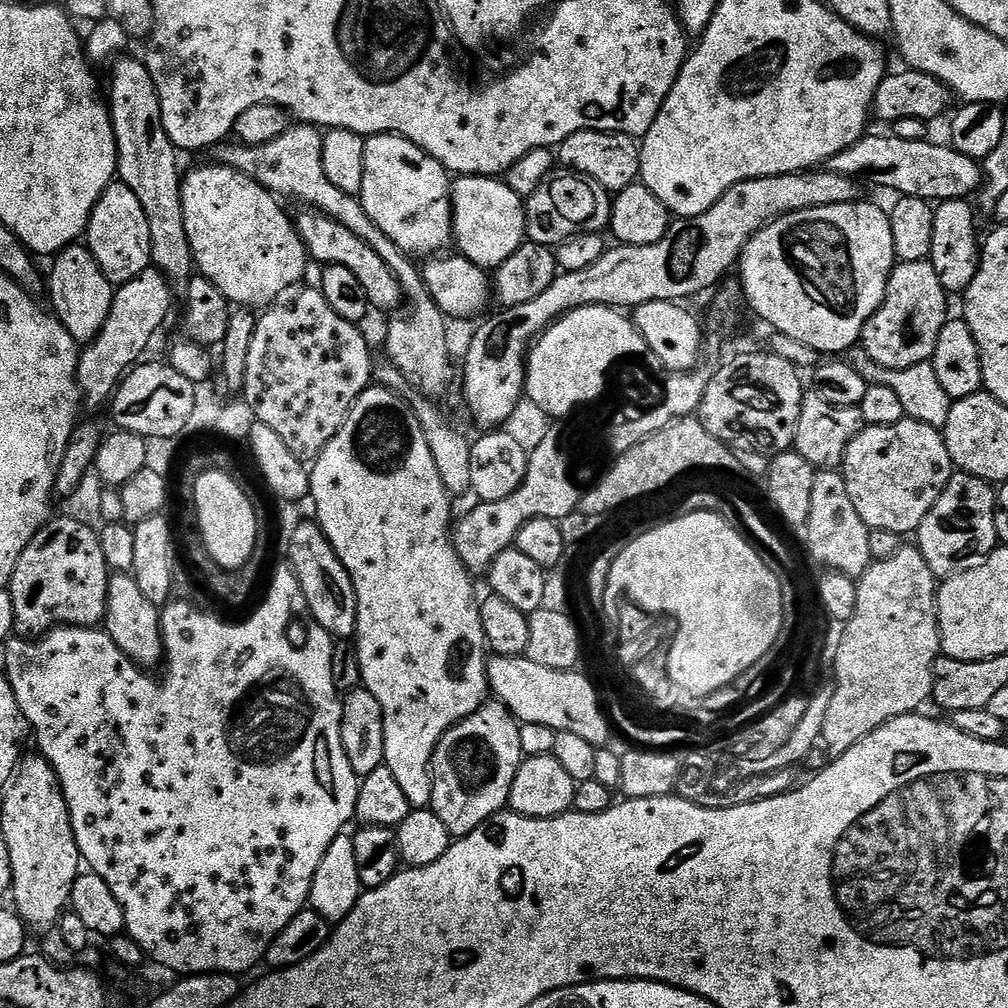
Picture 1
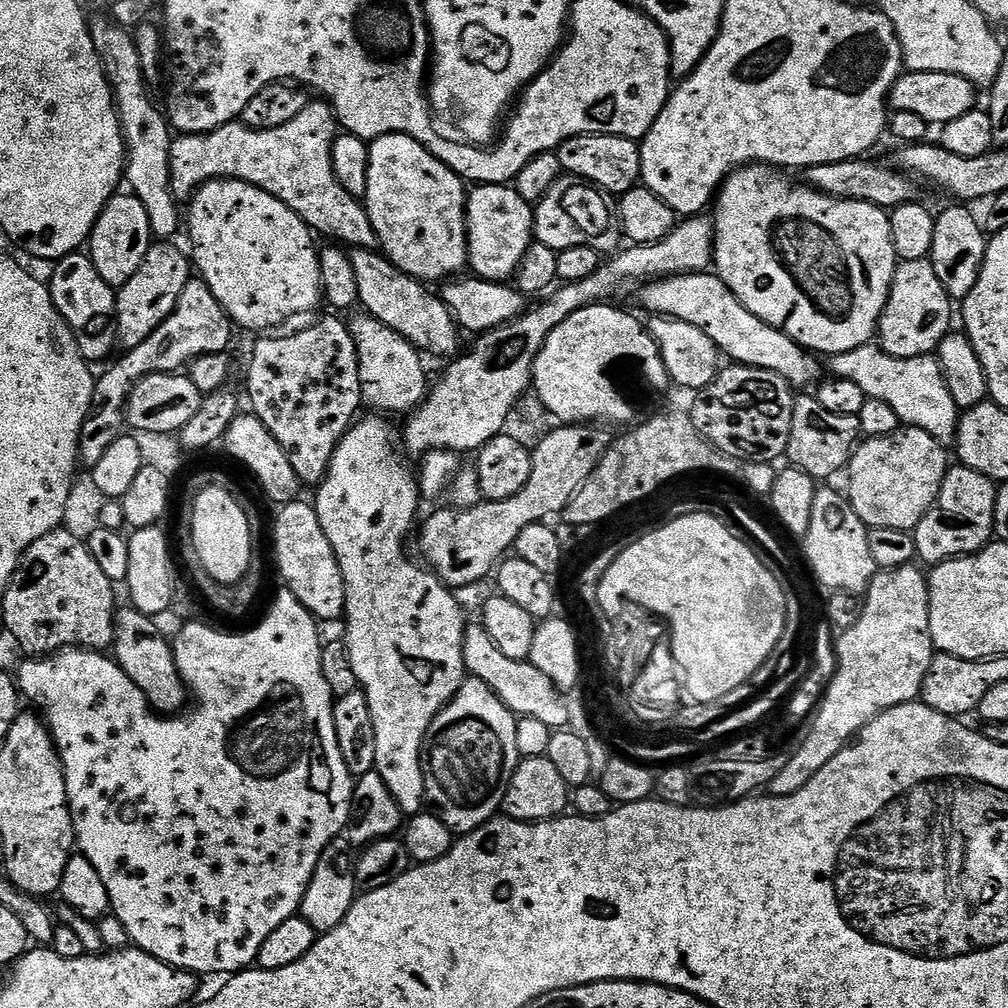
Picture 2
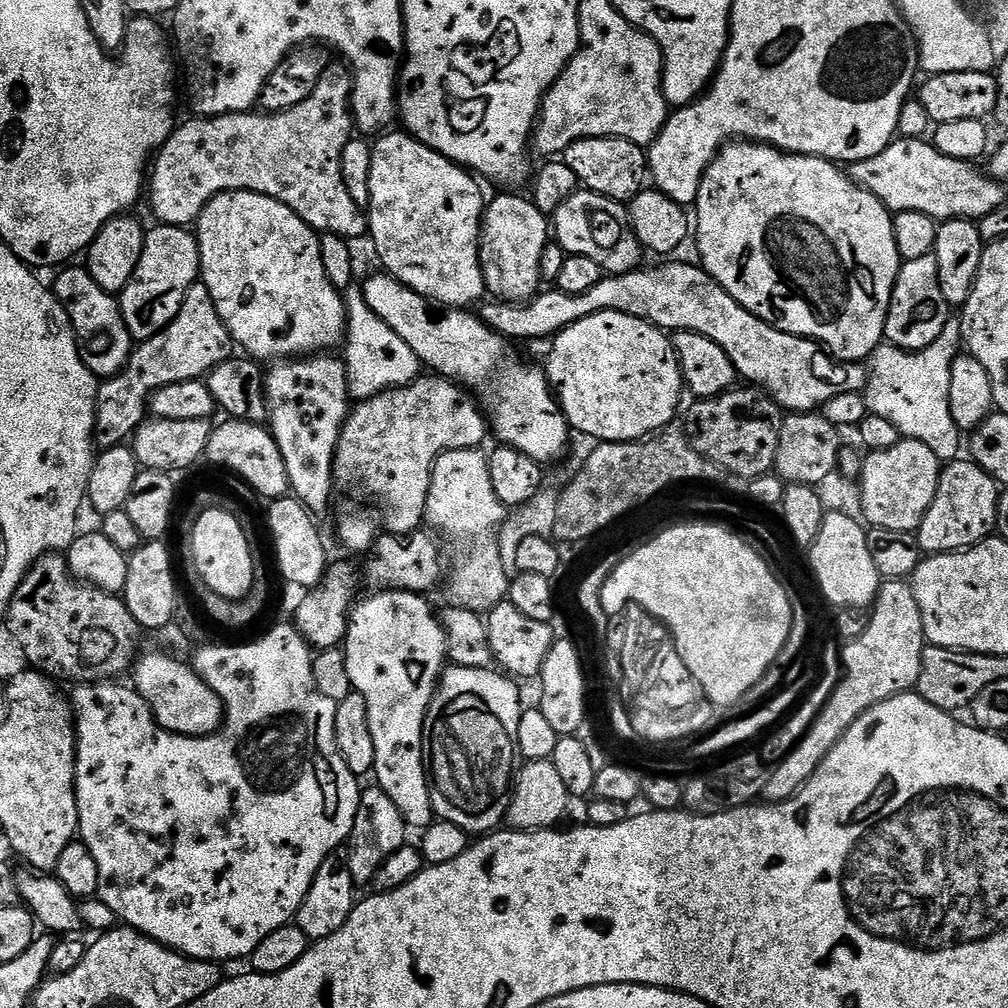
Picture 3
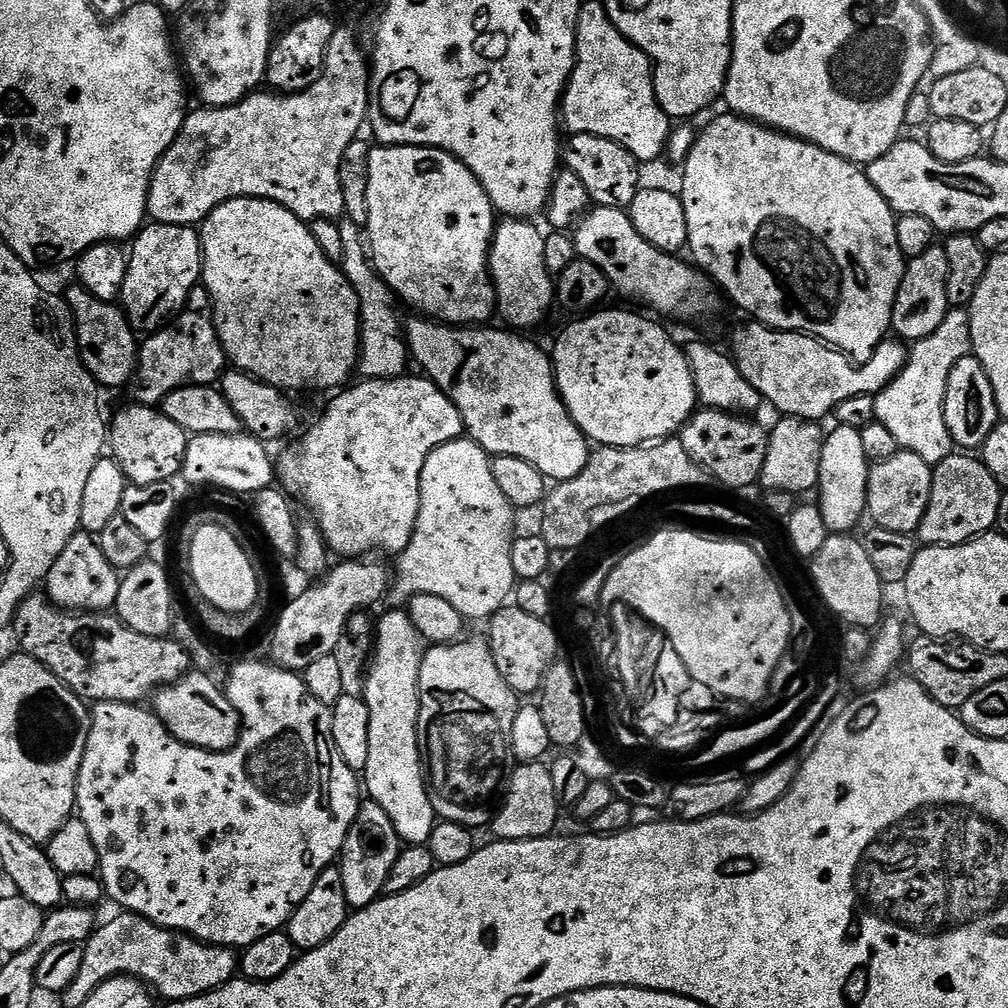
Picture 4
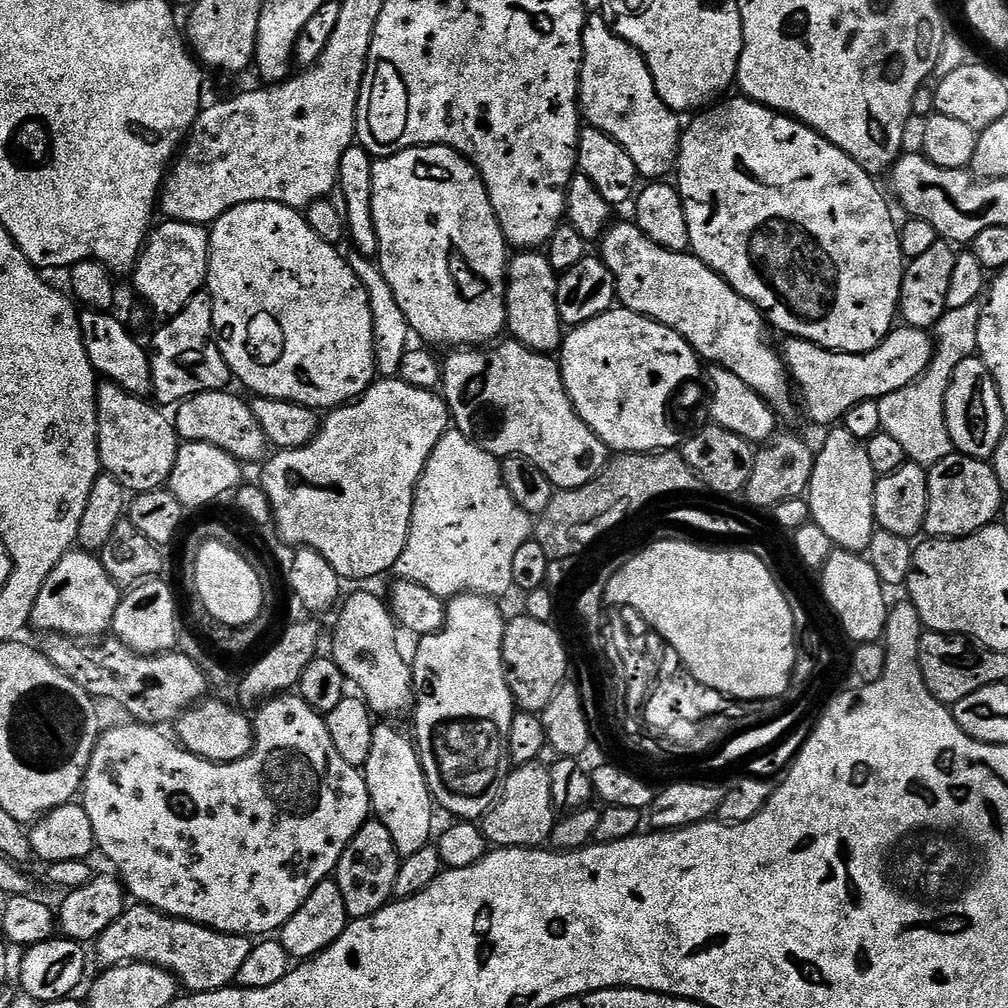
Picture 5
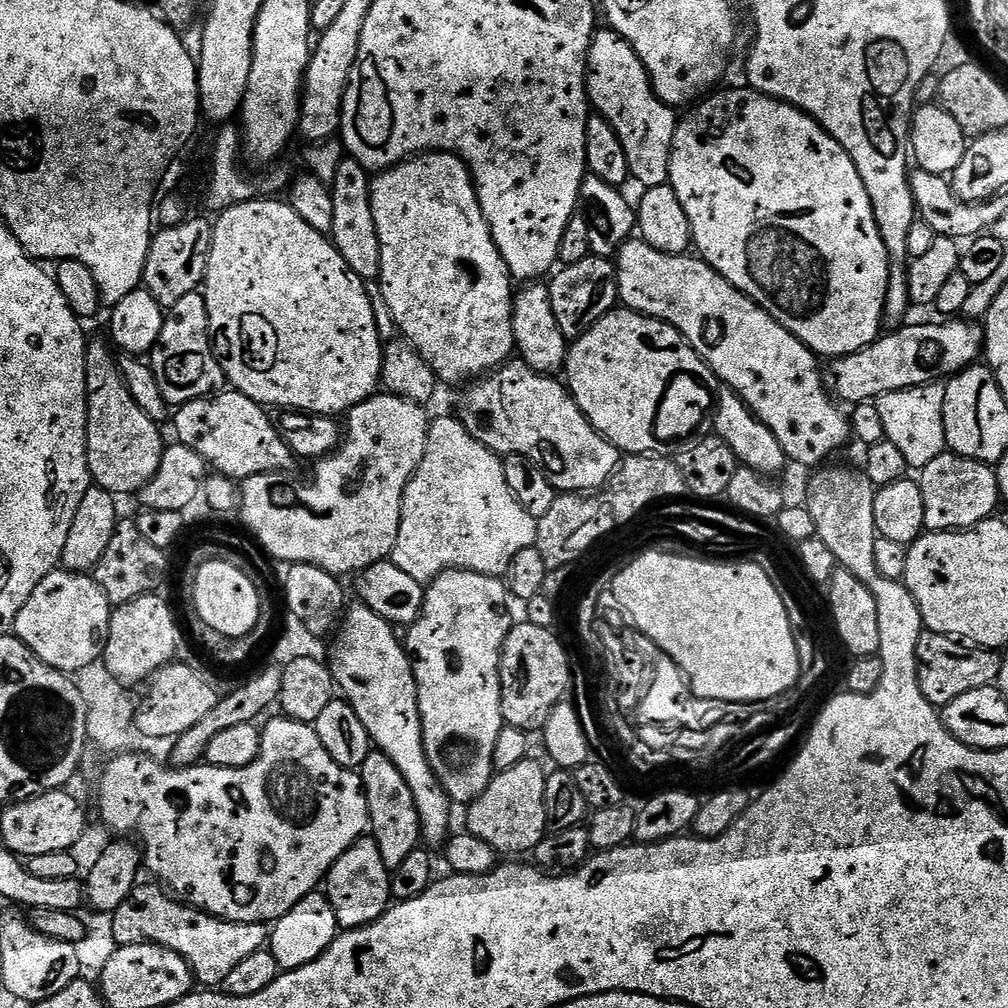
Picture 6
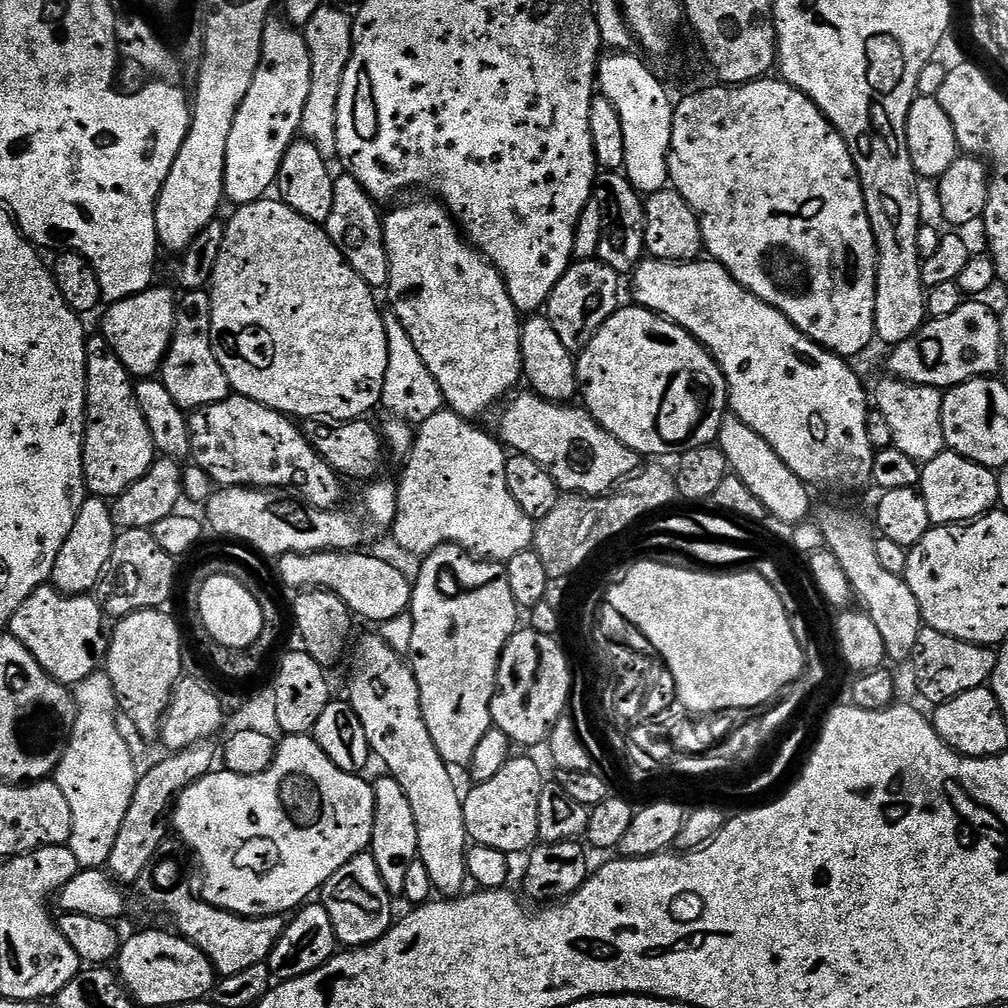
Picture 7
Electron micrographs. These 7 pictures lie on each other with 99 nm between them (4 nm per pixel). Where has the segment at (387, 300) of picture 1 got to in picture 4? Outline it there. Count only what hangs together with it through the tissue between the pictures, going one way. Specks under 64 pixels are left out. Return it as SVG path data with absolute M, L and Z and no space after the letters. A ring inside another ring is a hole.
M416 318L420 320L407 321L406 324L406 341L411 359L420 363L419 371L423 373L429 380L433 380L442 390L442 394L446 394L450 398L450 402L454 402L454 406L458 406L458 414L462 414L462 422L464 423L464 431L474 441L485 449L492 456L513 456L514 458L526 458L526 462L530 462L530 466L538 466L538 470L549 481L559 482L569 480L578 474L582 474L582 470L586 466L590 455L590 441L584 435L582 429L572 421L572 416L568 413L568 407L560 398L560 392L556 388L556 370L554 360L551 355L548 356L535 344L532 340L527 340L527 335L517 334L512 330L500 328L488 328L492 326L453 326L443 323L439 320L431 318Z

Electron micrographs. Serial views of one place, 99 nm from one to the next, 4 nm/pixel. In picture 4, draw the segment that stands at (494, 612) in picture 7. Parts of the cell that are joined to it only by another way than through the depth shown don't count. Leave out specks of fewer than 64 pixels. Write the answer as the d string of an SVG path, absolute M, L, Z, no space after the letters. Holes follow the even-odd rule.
M461 638L454 644L437 644L429 647L422 658L422 670L420 671L420 713L416 719L416 737L420 743L420 754L424 762L426 773L426 783L429 787L428 797L434 806L437 817L441 821L449 820L455 824L461 824L463 828L479 830L480 827L491 825L492 817L500 811L501 804L504 803L506 791L505 781L510 775L510 765L513 763L512 754L512 731L514 730L514 714L518 707L517 693L512 691L512 687L498 674L498 666L492 657L492 650L488 647L487 639L468 640Z

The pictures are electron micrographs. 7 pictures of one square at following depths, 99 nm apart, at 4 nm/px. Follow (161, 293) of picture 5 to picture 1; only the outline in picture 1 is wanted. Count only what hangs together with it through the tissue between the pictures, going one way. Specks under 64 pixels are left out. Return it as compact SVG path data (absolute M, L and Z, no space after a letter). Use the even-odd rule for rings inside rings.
M152 266L138 274L138 278L115 289L116 297L110 306L110 318L106 318L106 326L102 326L100 333L89 344L83 345L80 354L76 385L80 387L85 405L96 408L103 400L105 403L129 369L143 357L140 355L151 346L156 331L163 326L172 308L172 291L174 288L168 277Z

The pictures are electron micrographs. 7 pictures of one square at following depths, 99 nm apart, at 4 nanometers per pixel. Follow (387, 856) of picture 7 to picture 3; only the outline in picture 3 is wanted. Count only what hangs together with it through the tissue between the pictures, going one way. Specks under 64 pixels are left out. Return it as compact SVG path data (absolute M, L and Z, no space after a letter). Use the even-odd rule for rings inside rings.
M376 590L363 600L363 598L355 601L354 607L348 617L348 633L344 636L344 657L346 658L346 671L350 674L350 682L355 692L362 694L362 698L366 698L366 710L370 718L370 734L374 738L374 766L372 772L376 776L375 783L387 794L390 802L394 802L394 806L398 808L398 814L402 814L405 825L409 829L417 828L423 830L429 828L434 823L434 813L432 811L432 799L430 798L430 783L425 765L422 763L422 749L424 746L424 719L428 713L428 707L432 701L432 695L436 693L436 685L439 684L441 676L444 675L446 667L446 657L448 655L448 647L446 646L446 634L444 633L444 625L440 622L437 609L432 609L432 604L427 595L418 592L405 592L403 590Z

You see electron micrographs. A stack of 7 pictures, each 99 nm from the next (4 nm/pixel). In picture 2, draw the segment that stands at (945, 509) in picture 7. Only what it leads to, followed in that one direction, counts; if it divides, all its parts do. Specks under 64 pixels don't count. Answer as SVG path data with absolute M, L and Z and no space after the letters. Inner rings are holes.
M963 466L949 467L940 493L922 522L914 529L916 555L928 566L935 566L960 556L971 556L988 547L996 527L997 481Z

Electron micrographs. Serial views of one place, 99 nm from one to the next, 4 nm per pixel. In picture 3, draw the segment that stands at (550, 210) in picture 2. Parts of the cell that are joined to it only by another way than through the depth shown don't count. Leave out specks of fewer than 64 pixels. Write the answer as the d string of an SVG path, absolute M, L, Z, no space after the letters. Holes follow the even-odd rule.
M578 190L550 218L550 228L555 243L569 256L581 256L598 262L605 274L617 276L623 272L633 272L641 267L642 249L638 238L632 232L628 220L627 207L621 201L611 200L597 192Z

